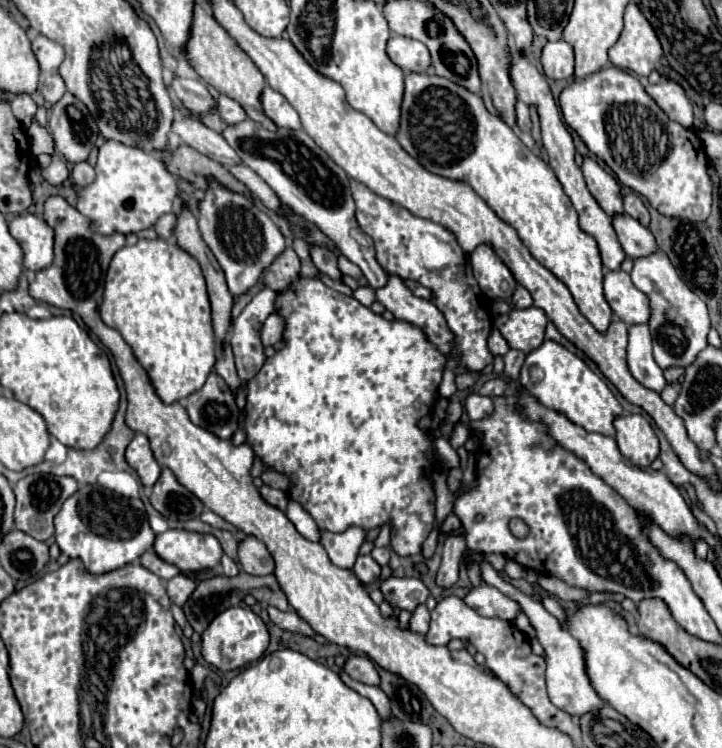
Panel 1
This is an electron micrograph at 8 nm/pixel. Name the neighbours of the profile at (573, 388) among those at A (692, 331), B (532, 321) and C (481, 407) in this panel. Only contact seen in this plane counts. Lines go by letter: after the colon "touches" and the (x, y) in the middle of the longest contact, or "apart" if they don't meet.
A: apart
B: touches (536, 347)
C: apart

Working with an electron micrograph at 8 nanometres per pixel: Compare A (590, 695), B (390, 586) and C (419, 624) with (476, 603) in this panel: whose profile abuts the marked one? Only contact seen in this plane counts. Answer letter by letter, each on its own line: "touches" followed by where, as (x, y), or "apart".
A: touches (503, 593)
B: apart
C: apart

